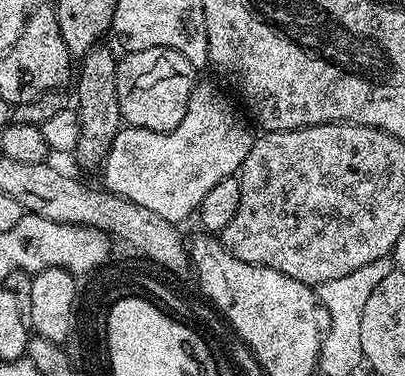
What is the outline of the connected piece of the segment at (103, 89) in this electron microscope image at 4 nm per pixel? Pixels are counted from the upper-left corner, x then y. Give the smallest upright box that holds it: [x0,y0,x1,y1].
[73,44,121,170]

